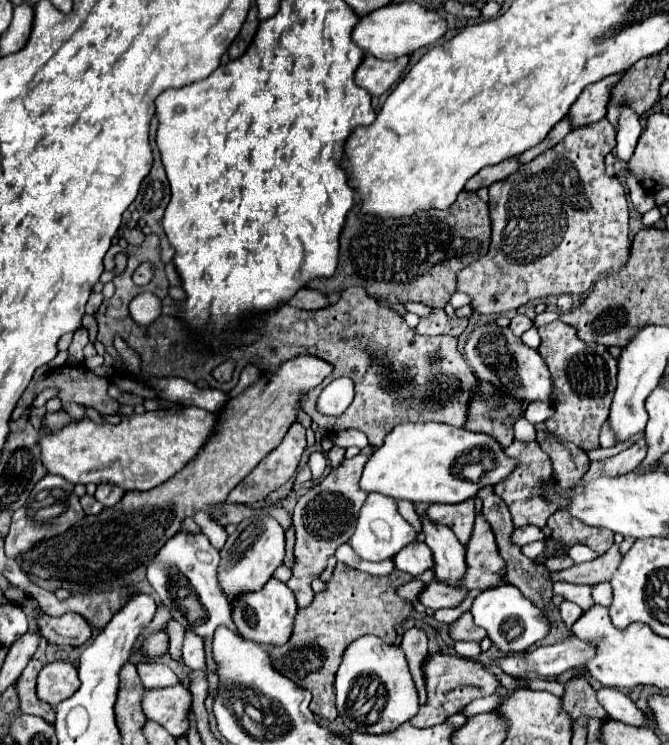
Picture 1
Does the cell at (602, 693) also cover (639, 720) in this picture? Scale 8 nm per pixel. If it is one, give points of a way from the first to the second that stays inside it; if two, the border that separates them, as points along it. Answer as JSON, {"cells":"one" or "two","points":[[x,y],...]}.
{"cells":"one","points":[[629,710]]}

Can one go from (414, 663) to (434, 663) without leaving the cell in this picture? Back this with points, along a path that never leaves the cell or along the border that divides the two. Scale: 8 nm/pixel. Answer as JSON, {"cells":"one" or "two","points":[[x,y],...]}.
{"cells":"two","points":[[420,705],[426,703],[424,676],[420,667],[423,665],[424,659],[430,654]]}

